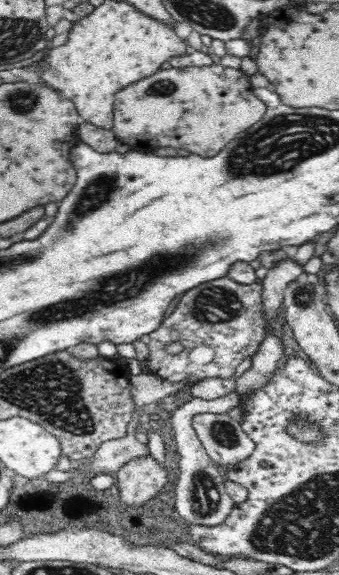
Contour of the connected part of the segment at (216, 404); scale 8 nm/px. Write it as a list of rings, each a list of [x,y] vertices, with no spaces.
[[[196,391],[196,398],[177,406],[170,414],[169,422],[176,441],[176,451],[180,456],[178,469],[180,479],[173,488],[176,498],[176,511],[188,523],[215,525],[220,524],[235,507],[234,501],[225,491],[226,478],[218,472],[216,464],[204,449],[200,437],[192,425],[192,418],[196,414],[217,413],[226,414],[231,408],[239,405],[238,396],[230,392],[216,400],[206,400]]]

